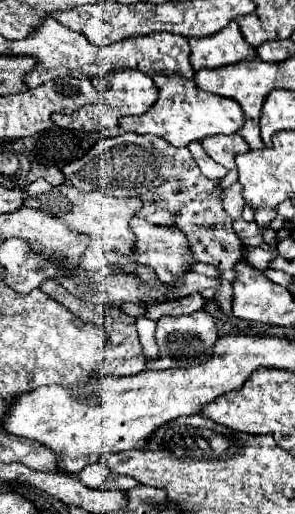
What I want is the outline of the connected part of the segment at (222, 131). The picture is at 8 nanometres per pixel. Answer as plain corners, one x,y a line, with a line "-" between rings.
153,75
159,89
159,99
155,105
139,117
121,117
121,131
151,133
167,139
175,147
187,147
193,141
203,141
213,135
235,135
245,125
243,109
237,101
201,91
195,83
183,83
183,79
163,79
163,75

